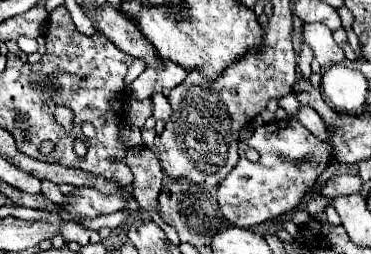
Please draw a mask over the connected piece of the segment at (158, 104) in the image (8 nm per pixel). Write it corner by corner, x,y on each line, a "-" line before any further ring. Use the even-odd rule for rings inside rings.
155,92
151,100
153,100
153,118
155,118
155,120
163,120
163,122
167,122
169,116
171,116
171,106
169,106
167,98
165,98
163,94

